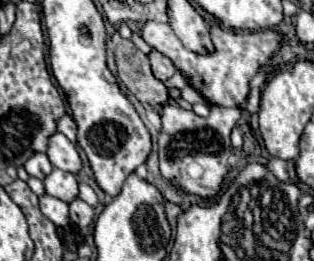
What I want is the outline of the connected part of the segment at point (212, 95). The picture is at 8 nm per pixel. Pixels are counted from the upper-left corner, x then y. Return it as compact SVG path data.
M147 21L141 37L157 51L167 55L175 67L187 77L187 81L201 91L213 105L219 107L239 107L245 103L249 95L249 83L251 79L259 73L263 65L269 63L273 57L275 49L281 43L281 35L267 29L267 31L233 31L233 29L223 29L219 25L211 27L211 39L215 43L215 53L209 55L197 55L193 51L185 51L183 43L177 39L171 27L167 23L157 23L157 21Z

